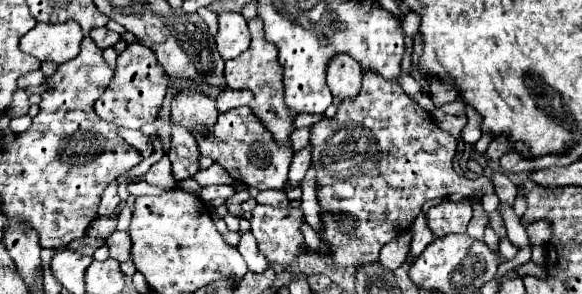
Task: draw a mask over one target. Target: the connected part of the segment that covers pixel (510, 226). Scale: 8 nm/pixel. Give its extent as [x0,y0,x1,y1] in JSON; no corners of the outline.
[497,206,530,249]

